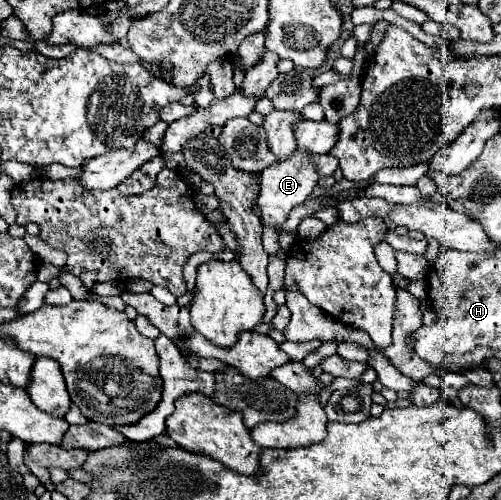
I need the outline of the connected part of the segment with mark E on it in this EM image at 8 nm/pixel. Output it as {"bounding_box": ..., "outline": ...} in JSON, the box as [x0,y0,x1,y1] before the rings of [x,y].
{"bounding_box":[258,150,320,228],"outline":[[[294,150],[292,156],[288,156],[286,160],[280,160],[280,162],[274,162],[272,166],[268,166],[260,174],[260,180],[262,180],[262,190],[260,190],[260,196],[258,196],[260,220],[262,220],[264,226],[278,228],[286,220],[288,212],[294,206],[300,206],[310,198],[310,194],[314,192],[320,176],[316,172],[316,164],[314,164],[312,154],[302,152],[302,150]]]}

